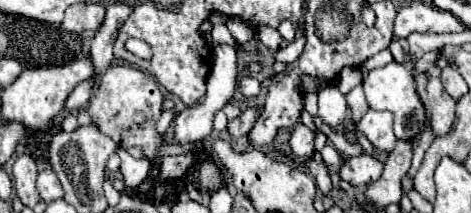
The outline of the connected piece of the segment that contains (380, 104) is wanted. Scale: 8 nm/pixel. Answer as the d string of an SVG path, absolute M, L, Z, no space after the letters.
M391 62L391 64L383 66L383 68L371 70L369 76L363 80L363 88L365 88L369 108L373 108L373 110L389 110L393 114L395 138L397 140L417 142L417 138L421 136L421 132L427 126L427 114L425 114L423 102L421 102L421 98L417 94L413 74L403 64Z

